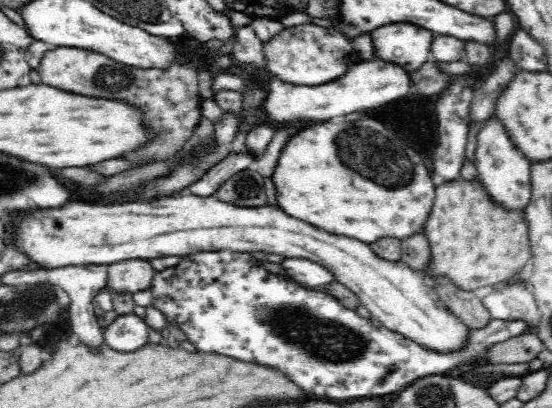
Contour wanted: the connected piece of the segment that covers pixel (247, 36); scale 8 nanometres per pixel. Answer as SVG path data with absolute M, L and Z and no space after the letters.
M237 26L234 30L233 51L236 61L265 67L264 43L259 40L253 26Z

